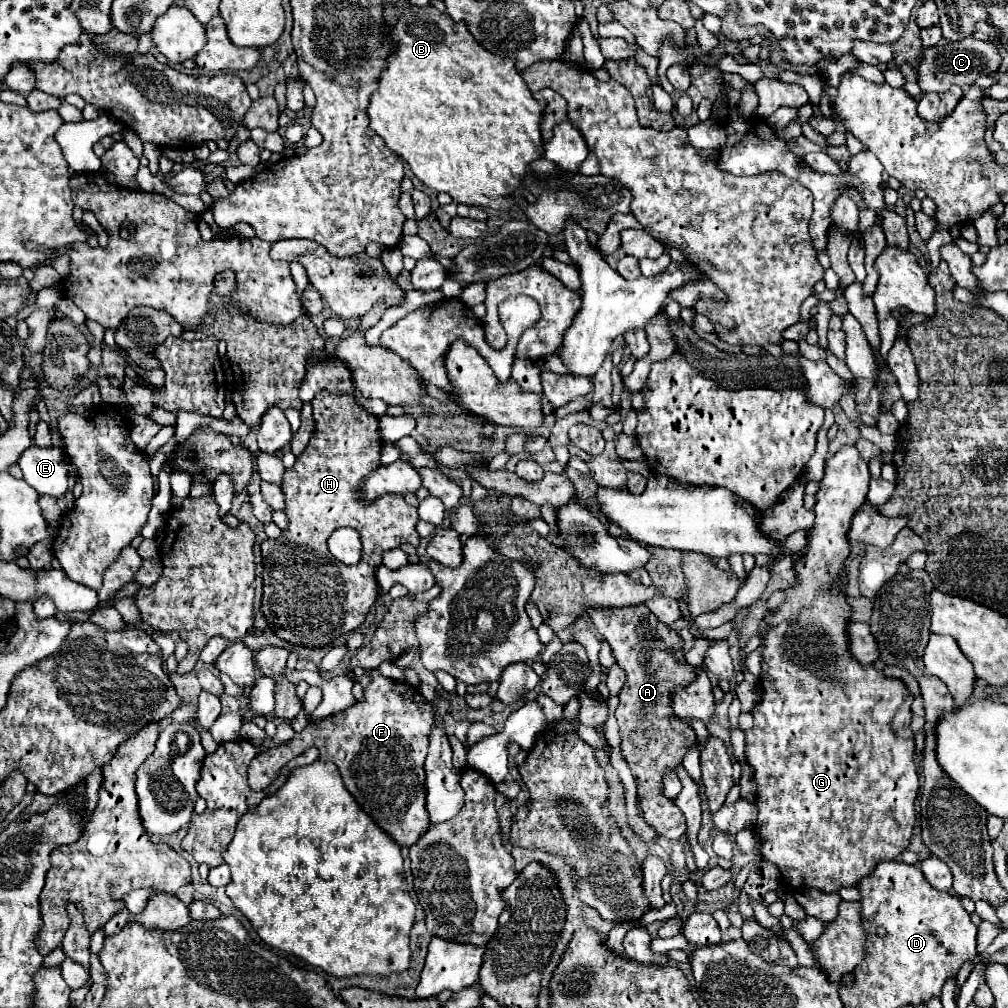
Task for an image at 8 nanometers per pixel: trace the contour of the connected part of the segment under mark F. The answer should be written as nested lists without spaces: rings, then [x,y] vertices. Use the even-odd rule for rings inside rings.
[[[377,670],[371,672],[371,680],[363,692],[363,702],[325,720],[311,720],[305,730],[295,734],[285,746],[271,748],[253,758],[249,764],[249,786],[251,790],[267,788],[289,760],[315,746],[319,760],[329,760],[339,768],[345,788],[353,794],[363,812],[399,846],[411,846],[429,828],[423,762],[433,730],[433,706],[421,696],[419,688],[385,678]]]

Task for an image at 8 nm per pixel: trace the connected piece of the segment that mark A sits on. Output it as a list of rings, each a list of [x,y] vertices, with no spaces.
[[[645,604],[589,610],[589,618],[611,644],[617,664],[627,672],[627,682],[619,692],[615,718],[621,732],[621,754],[633,770],[643,818],[657,830],[657,834],[667,840],[679,840],[685,834],[685,816],[671,798],[661,794],[661,778],[665,768],[675,770],[683,762],[685,752],[695,746],[697,740],[693,728],[675,718],[671,708],[673,688],[691,684],[697,678],[695,668],[683,660],[683,640],[679,634],[671,632],[669,626],[653,618]]]

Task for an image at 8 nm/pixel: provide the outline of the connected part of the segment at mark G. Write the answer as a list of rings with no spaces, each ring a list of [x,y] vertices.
[[[843,446],[837,454],[833,454],[827,464],[825,464],[825,476],[821,480],[819,492],[815,494],[817,504],[815,504],[815,524],[807,534],[807,550],[803,550],[803,560],[793,566],[795,570],[795,588],[787,590],[785,600],[775,608],[773,614],[765,618],[765,626],[759,628],[759,640],[761,640],[761,702],[757,702],[751,710],[753,714],[753,728],[745,732],[745,758],[747,764],[753,768],[753,780],[757,784],[757,808],[759,808],[759,818],[755,832],[759,834],[761,842],[761,852],[767,862],[773,862],[779,870],[783,880],[793,886],[811,886],[819,888],[823,892],[837,892],[843,886],[857,886],[861,878],[865,878],[879,862],[883,860],[895,860],[907,846],[909,838],[915,828],[917,812],[915,812],[915,798],[919,790],[919,778],[917,778],[917,766],[915,766],[915,742],[913,742],[913,732],[911,732],[911,702],[913,694],[907,690],[907,686],[899,678],[885,676],[881,670],[873,666],[863,666],[859,664],[853,654],[849,654],[849,638],[845,634],[849,626],[849,616],[851,616],[851,606],[847,604],[845,596],[845,586],[847,586],[847,570],[845,562],[851,554],[851,546],[847,540],[847,532],[851,526],[851,518],[857,514],[857,510],[867,502],[867,488],[869,488],[869,468],[867,462],[859,456],[855,446]]]

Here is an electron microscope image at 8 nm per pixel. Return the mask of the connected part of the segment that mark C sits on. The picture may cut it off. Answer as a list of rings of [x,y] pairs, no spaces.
[[[967,38],[961,42],[949,42],[945,46],[923,48],[923,60],[919,64],[919,88],[923,92],[947,92],[953,84],[971,86],[979,76],[993,74],[1001,66],[1001,54],[997,44]]]

